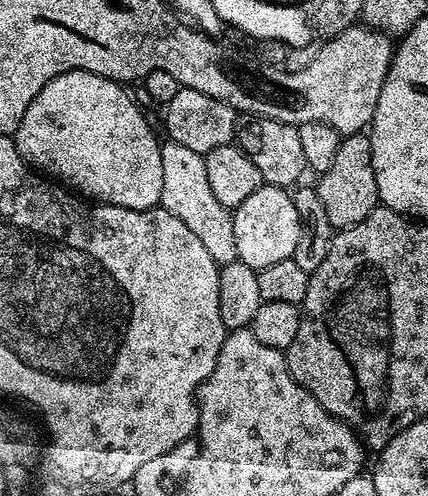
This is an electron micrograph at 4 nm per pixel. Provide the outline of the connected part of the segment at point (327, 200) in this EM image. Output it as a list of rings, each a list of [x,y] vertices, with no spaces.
[[[363,132],[346,135],[339,143],[337,156],[333,156],[333,164],[318,175],[317,181],[319,199],[325,207],[325,216],[329,216],[332,231],[338,232],[353,228],[353,224],[361,224],[361,220],[365,220],[380,205],[370,137]]]

